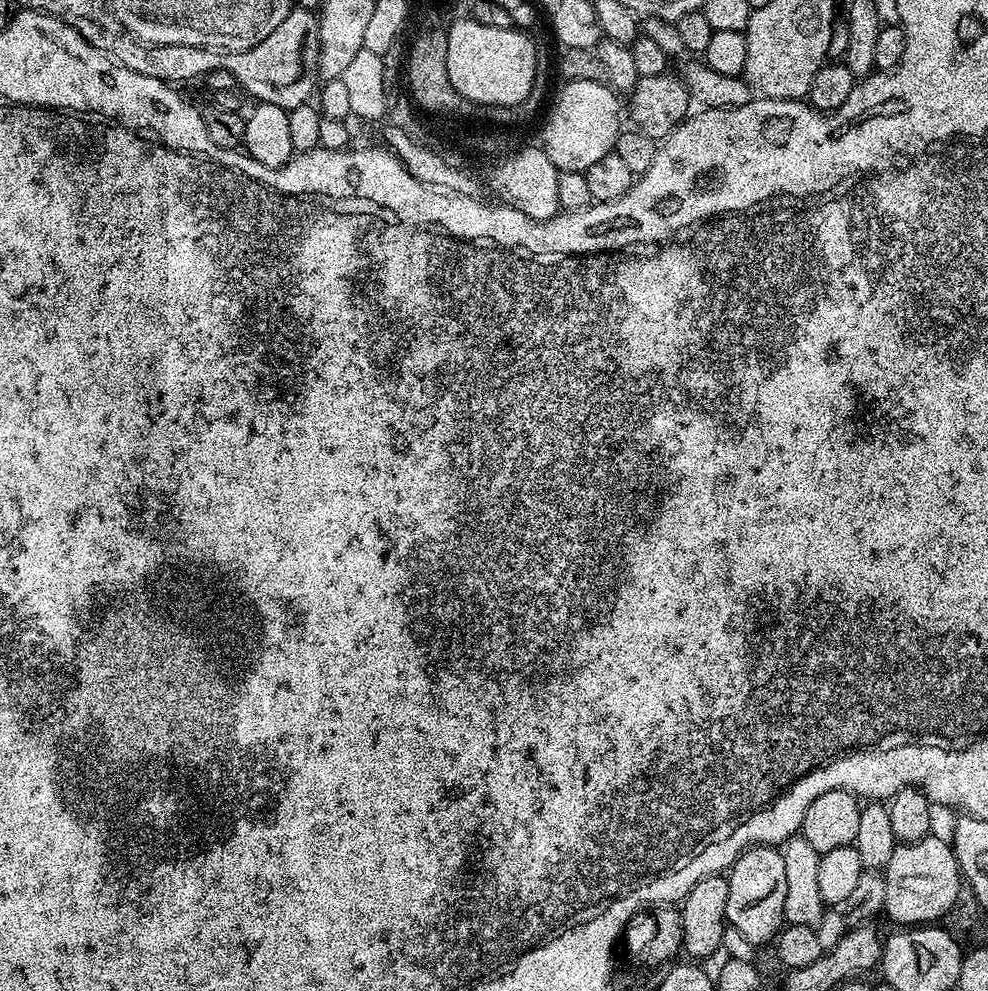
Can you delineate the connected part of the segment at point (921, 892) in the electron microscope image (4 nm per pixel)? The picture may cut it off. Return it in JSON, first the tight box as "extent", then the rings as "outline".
{"extent":[882,834,962,926],"outline":[[[936,834],[913,844],[897,843],[882,875],[886,886],[883,915],[889,916],[896,926],[928,926],[943,921],[962,891],[960,867],[951,843],[947,839],[939,840]]]}

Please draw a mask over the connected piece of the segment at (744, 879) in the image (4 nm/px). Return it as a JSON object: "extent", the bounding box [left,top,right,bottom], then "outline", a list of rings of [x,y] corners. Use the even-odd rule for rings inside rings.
{"extent":[726,846,786,946],"outline":[[[776,846],[745,848],[732,867],[727,869],[728,893],[726,894],[727,927],[738,930],[746,942],[763,946],[771,945],[785,927],[786,862],[783,851]]]}

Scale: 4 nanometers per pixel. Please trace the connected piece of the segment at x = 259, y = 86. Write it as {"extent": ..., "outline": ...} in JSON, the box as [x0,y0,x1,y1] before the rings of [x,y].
{"extent":[224,7,320,109],"outline":[[[293,7],[291,12],[258,42],[258,46],[250,46],[241,52],[224,52],[224,64],[228,64],[228,71],[236,79],[241,93],[253,96],[253,101],[269,104],[270,106],[282,106],[286,109],[297,108],[309,103],[317,91],[318,61],[320,59],[320,25],[318,16],[313,9]]]}

